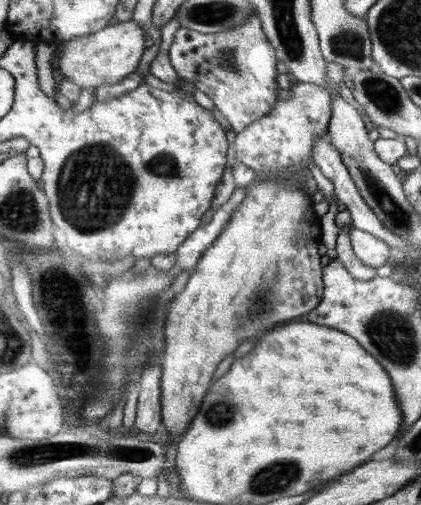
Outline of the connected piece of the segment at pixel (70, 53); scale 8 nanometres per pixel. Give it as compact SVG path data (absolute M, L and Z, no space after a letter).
M133 19L107 26L104 30L60 42L57 46L55 68L63 78L71 80L81 90L97 89L103 84L119 84L125 76L136 72L141 56L147 49L146 34Z

